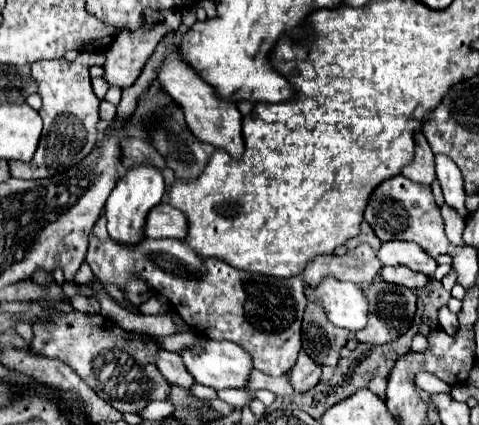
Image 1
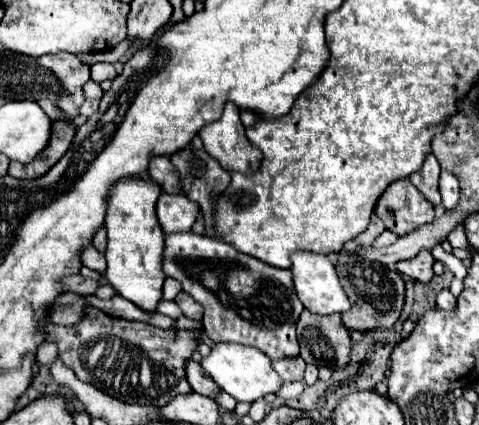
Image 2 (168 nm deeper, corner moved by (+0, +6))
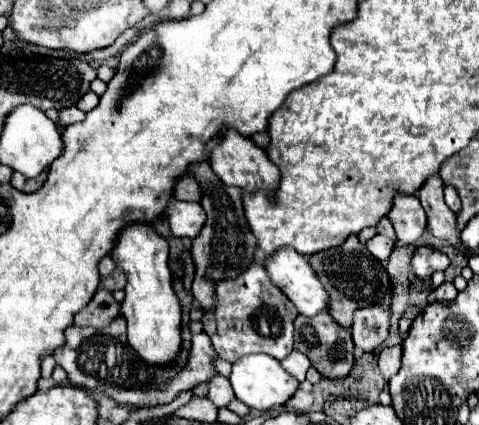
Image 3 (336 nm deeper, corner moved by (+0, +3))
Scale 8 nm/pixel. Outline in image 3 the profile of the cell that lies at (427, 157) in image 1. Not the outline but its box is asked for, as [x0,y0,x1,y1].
[418,175,462,249]

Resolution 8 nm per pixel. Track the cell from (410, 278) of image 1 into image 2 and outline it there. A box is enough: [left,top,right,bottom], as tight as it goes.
[396,250,434,282]

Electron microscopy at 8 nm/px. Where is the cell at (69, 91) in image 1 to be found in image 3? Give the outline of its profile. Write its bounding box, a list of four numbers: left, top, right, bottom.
[10,169,48,193]

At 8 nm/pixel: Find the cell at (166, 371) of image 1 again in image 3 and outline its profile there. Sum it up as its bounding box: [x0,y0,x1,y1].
[206,375,234,407]

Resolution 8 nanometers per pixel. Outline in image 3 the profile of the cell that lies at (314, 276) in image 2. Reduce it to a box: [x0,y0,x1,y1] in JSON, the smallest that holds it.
[264,247,328,317]

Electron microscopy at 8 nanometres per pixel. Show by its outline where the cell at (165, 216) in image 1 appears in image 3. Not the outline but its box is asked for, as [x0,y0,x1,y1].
[164,199,206,239]

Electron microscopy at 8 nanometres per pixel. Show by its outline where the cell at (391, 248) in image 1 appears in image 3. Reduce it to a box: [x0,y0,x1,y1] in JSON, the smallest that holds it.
[366,235,394,259]

